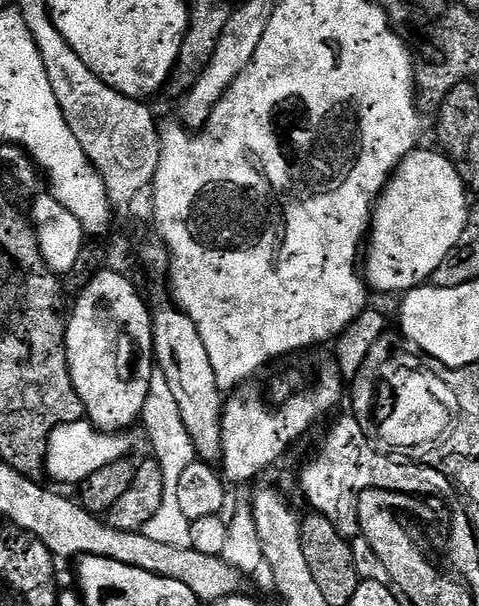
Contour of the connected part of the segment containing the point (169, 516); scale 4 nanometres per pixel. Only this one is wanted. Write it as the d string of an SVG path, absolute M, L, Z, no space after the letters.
M156 374L152 378L152 386L148 390L148 398L144 402L141 423L146 424L146 432L154 443L153 459L158 461L160 470L164 470L164 502L160 510L148 521L148 526L142 528L142 533L155 542L164 542L177 548L188 548L192 542L192 530L190 521L180 510L177 483L184 470L196 461L194 444L184 426L184 418L180 414L180 402L176 402L171 387L168 386L168 378Z

